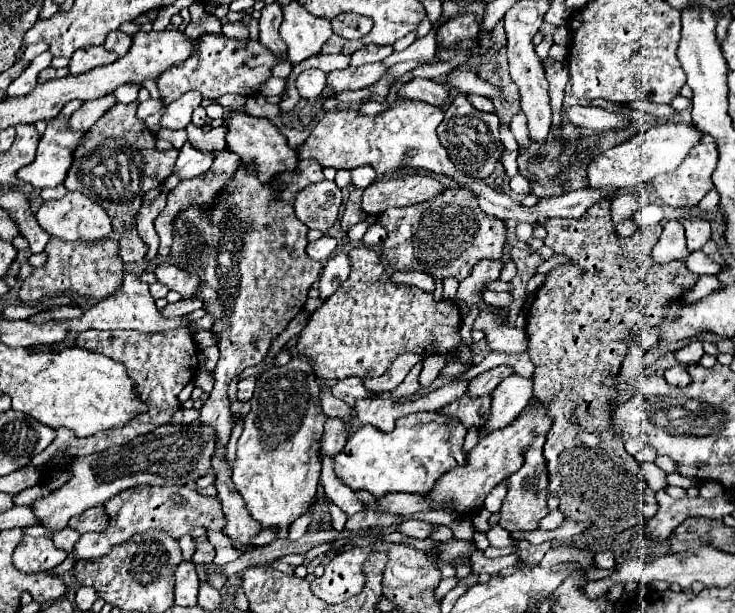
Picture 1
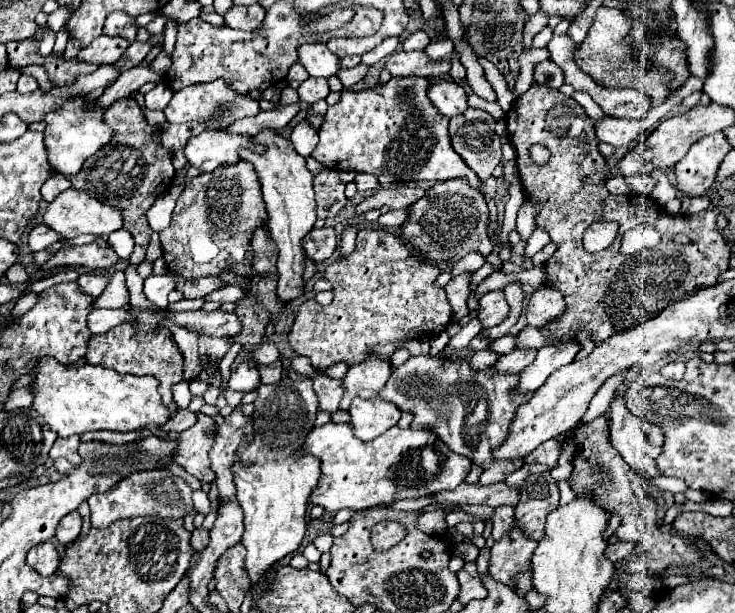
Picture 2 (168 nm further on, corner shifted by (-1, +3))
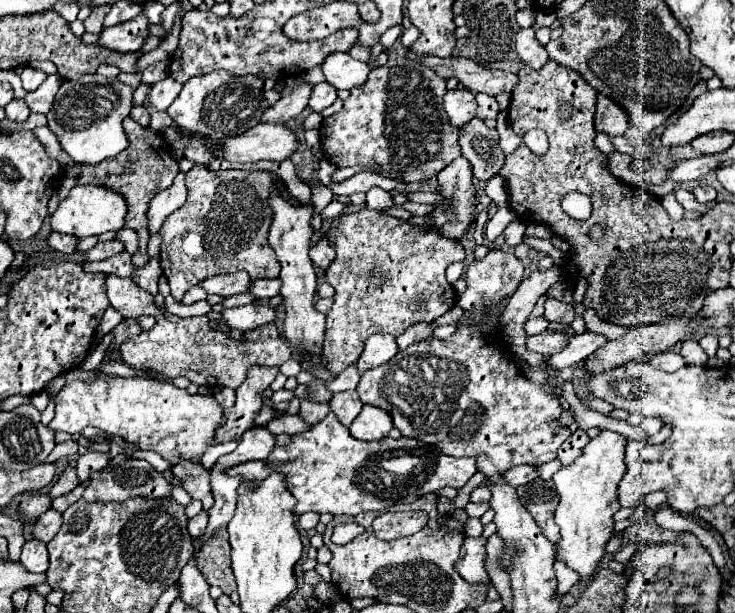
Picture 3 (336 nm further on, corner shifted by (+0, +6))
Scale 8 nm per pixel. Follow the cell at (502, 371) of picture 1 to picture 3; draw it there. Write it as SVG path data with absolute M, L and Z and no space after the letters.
M547 329L547 331L541 331L539 335L531 335L527 339L527 349L541 353L541 355L553 355L553 353L565 349L565 345L569 345L567 341L569 341L567 333Z

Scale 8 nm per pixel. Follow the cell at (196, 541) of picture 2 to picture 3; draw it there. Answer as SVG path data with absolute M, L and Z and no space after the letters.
M201 511L201 513L199 513L199 515L195 515L193 519L189 519L189 535L191 535L193 539L197 539L197 537L201 537L201 535L205 533L207 519L209 519L207 511Z

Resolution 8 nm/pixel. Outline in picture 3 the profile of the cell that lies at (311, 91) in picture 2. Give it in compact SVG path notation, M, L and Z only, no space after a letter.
M319 83L319 85L313 87L313 95L309 99L309 107L313 111L321 113L329 105L333 105L335 99L337 99L337 89L333 89L333 85L329 85L329 83Z

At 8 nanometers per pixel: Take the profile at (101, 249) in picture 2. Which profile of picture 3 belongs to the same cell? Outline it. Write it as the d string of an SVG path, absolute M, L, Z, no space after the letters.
M113 239L113 241L105 241L105 243L97 243L93 249L89 249L85 253L85 259L87 261L103 261L103 259L109 259L113 255L119 255L125 251L125 245L119 241L119 239Z

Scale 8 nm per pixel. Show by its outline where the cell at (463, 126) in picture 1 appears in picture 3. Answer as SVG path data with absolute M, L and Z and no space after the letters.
M473 119L465 127L461 127L461 153L471 163L473 175L481 181L489 181L491 177L495 177L505 163L505 153L501 151L497 141L497 131L489 129L481 119Z

